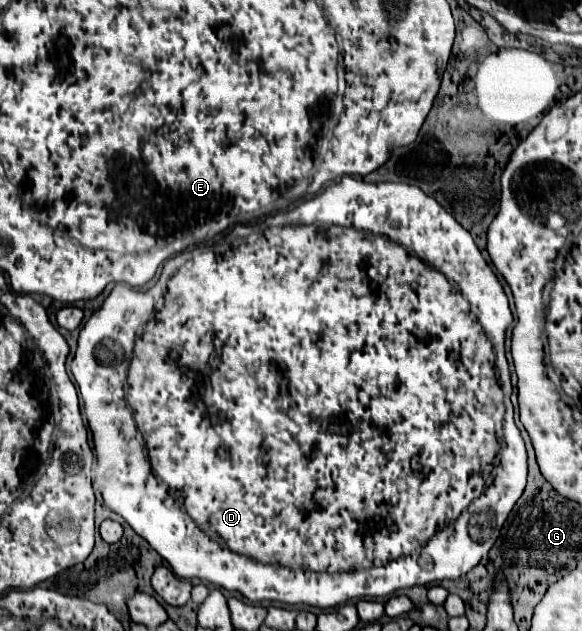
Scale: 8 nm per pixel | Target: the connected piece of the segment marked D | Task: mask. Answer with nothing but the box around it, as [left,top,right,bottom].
[71,177,527,609]

